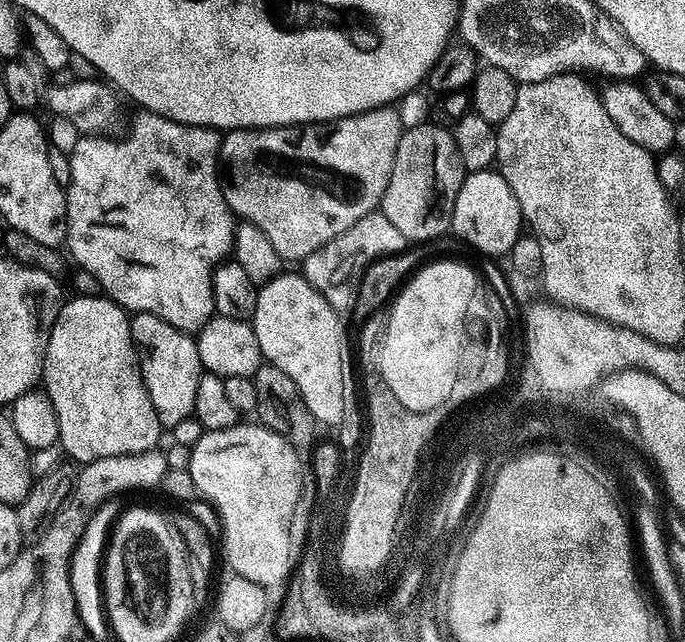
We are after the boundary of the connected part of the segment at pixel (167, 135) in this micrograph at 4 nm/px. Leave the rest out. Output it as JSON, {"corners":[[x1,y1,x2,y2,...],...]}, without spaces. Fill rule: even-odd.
{"corners":[[147,110,137,111,128,133,121,140,111,140,108,134,81,135,78,146,67,157,68,184,66,180,66,195,68,198,68,239,66,252,72,256,100,283,99,291,113,300,115,304,129,313,149,312,162,317,170,326,178,330,195,334,212,317,216,311,214,294,212,293,212,276,216,268,229,259,232,251,232,239,236,233,237,221,234,219,224,197,222,176,220,170,221,133,214,128,203,128,193,124,179,124,165,116,159,116]]}

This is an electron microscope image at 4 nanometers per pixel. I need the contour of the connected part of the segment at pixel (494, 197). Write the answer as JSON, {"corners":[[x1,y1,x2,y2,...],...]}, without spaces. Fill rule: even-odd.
{"corners":[[499,171,469,172,465,175,452,211,453,233,457,232,470,247,488,256,504,256,515,246,520,236,520,224,522,228,518,198,514,198,514,190,510,190,506,178,502,178]]}

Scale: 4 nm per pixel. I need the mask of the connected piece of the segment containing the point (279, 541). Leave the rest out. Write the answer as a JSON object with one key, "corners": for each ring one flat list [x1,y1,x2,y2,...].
{"corners":[[238,422,232,428,226,430,214,430,213,432,205,432,202,438,198,438,198,442,192,449,192,457,190,458,190,466,188,472,193,476,194,484,197,486,199,495,216,507,216,512,220,515,220,528,224,531,224,556,228,559,228,564,232,567,231,571,235,575,242,578,250,578,250,582,264,585,265,589,272,590,275,584,283,585,285,581,291,577,294,571,294,565,298,560,298,544,292,541,292,523,296,520,296,507,300,504,300,499,304,496,304,472,300,469,301,453,292,447,290,442,286,442,286,438,282,438,277,432,272,432,259,422,251,422,252,424,244,424]]}

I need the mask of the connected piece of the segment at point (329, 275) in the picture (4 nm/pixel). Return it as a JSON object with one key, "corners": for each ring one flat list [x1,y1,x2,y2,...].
{"corners":[[374,211,358,218,350,230,342,230,338,238,330,238,318,250,314,250,302,261,302,275,326,302,338,313,351,313,356,306,358,298,358,286,362,282,362,274,375,260,380,260,383,256,395,256,407,249,410,242,386,218,382,211]]}

